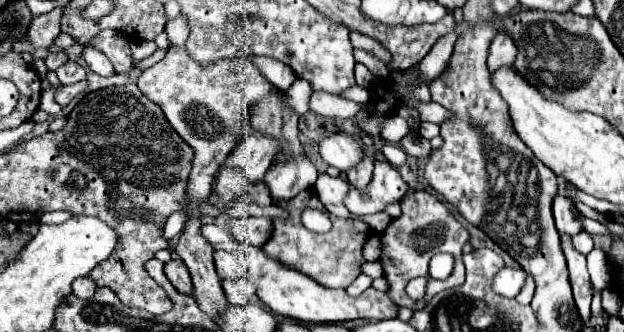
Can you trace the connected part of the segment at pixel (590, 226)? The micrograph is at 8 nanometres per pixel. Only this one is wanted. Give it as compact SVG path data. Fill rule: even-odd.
M578 212L578 218L580 218L580 222L582 222L584 230L586 230L586 232L590 232L590 234L604 234L604 232L608 232L600 222L590 220L590 218L584 218L580 212Z

